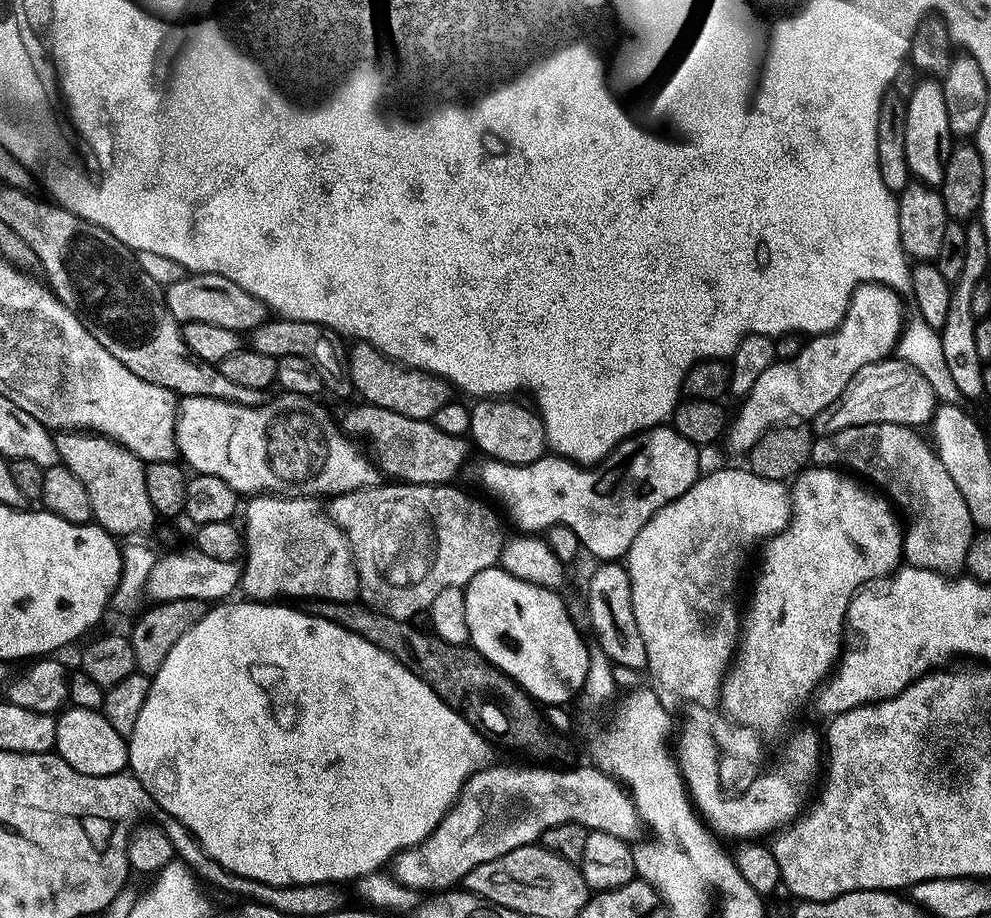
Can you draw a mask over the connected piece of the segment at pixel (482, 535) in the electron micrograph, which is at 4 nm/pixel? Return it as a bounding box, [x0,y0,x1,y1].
[326,482,502,621]

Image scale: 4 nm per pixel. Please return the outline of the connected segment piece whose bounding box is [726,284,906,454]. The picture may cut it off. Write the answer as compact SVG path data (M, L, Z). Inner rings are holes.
M860 284L852 292L852 297L848 303L846 314L842 322L833 332L824 332L821 336L811 337L807 341L808 345L797 354L793 360L777 359L768 369L763 370L753 388L749 390L747 396L739 401L740 409L736 412L736 417L731 417L726 428L726 441L728 448L732 452L747 454L762 438L764 432L769 432L782 424L793 422L808 422L818 415L830 402L846 390L846 382L862 370L862 366L870 366L879 360L887 360L893 355L894 349L900 343L900 334L904 331L906 315L904 316L904 304L901 293L894 288L888 288L885 284Z

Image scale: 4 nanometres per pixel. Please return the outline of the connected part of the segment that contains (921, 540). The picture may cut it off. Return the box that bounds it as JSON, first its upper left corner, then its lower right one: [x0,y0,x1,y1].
[811,424,974,574]

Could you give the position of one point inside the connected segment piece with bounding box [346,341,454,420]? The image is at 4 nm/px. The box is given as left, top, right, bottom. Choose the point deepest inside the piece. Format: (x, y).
(381, 381)

